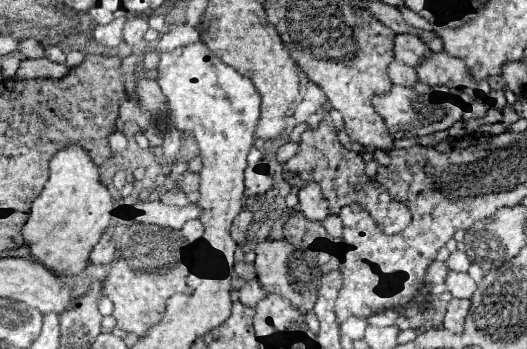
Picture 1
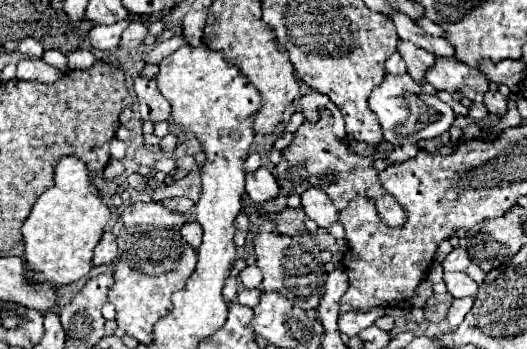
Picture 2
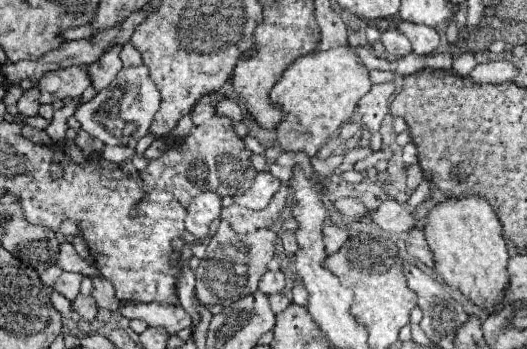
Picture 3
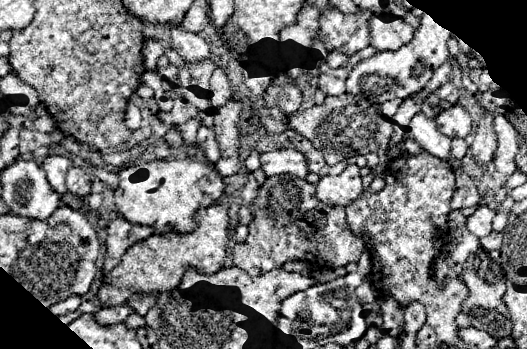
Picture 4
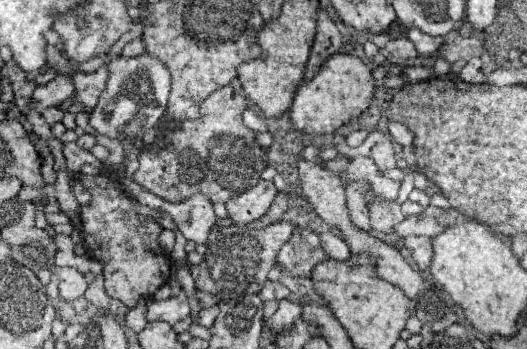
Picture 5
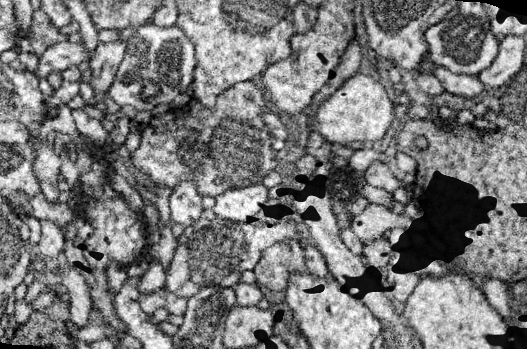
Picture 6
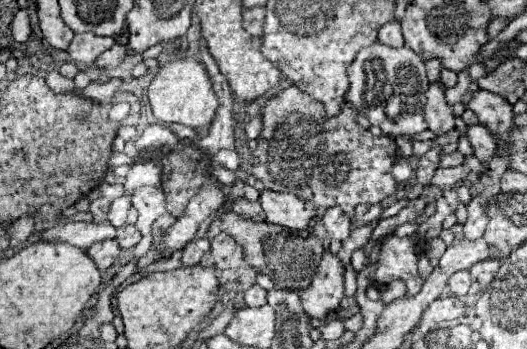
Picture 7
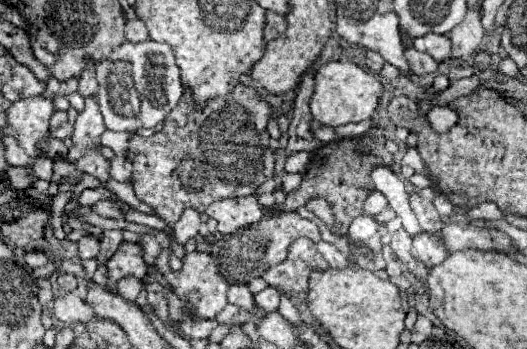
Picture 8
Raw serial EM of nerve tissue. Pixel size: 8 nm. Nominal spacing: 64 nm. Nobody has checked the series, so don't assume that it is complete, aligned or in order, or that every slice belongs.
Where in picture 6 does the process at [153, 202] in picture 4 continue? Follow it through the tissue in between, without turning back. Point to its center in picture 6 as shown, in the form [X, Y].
[360, 111]

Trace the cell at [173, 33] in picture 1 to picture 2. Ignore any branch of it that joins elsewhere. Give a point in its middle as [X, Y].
[168, 46]

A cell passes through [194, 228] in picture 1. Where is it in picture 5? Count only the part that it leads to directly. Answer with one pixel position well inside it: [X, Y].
[336, 249]

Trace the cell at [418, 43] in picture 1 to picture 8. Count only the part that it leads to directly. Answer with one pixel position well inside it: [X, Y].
[90, 126]

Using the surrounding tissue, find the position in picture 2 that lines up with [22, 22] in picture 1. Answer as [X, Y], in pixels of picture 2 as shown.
[22, 22]

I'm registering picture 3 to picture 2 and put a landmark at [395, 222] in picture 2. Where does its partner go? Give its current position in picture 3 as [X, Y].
[131, 222]

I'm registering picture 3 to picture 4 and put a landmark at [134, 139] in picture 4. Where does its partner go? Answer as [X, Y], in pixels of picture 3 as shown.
[384, 115]

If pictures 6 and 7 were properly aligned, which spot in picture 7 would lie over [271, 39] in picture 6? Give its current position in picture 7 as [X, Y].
[283, 40]

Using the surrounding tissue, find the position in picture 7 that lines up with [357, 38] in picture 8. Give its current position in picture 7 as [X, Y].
[169, 38]

